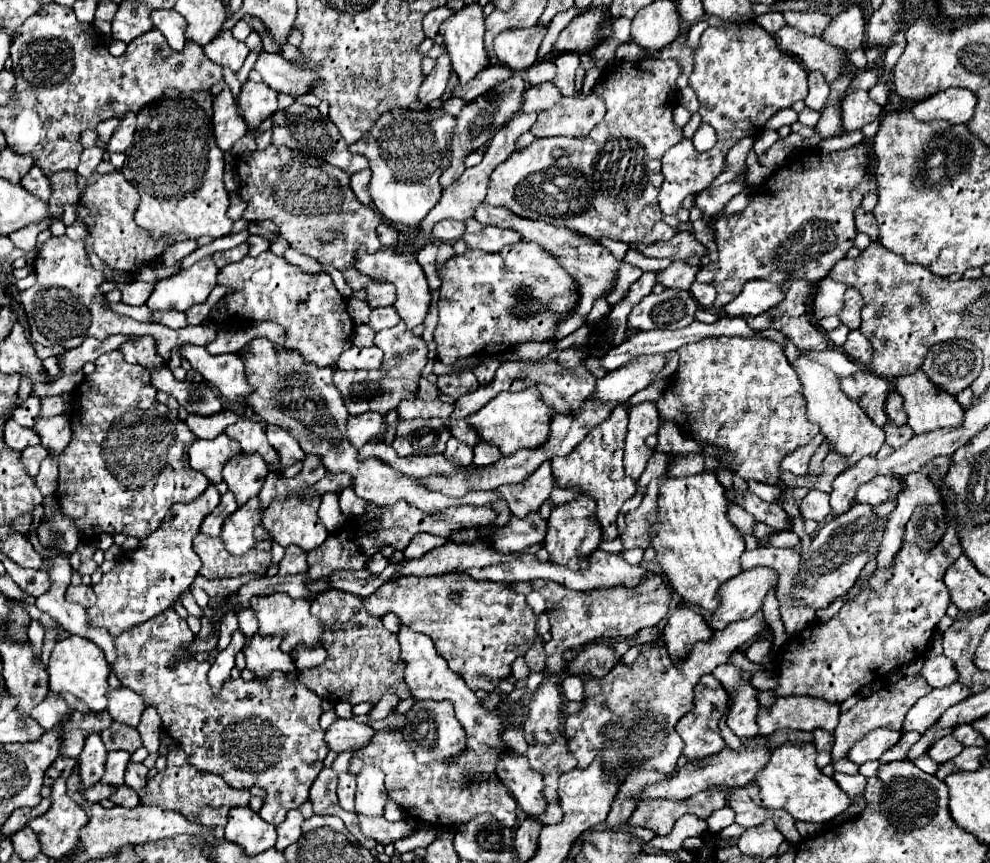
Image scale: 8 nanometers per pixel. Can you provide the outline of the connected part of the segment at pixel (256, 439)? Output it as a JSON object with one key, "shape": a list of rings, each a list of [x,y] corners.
{"shape":[[[240,417],[238,423],[234,423],[226,429],[226,435],[230,435],[230,439],[240,443],[244,455],[258,453],[268,463],[272,473],[282,475],[282,471],[278,467],[278,455],[276,455],[274,447],[270,447],[270,443],[266,441],[266,433],[260,423],[252,421],[248,417]]]}

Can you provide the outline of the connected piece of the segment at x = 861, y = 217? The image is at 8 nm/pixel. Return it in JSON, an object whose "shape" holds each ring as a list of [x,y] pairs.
{"shape":[[[858,207],[854,211],[854,221],[856,221],[856,229],[860,233],[866,233],[872,241],[878,241],[878,225],[872,213],[866,213],[862,207]]]}

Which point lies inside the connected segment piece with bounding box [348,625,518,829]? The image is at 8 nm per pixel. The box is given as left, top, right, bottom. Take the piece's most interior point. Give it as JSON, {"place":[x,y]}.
{"place":[444,794]}

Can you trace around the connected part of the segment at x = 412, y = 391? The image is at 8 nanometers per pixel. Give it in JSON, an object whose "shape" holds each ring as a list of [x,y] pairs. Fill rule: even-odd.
{"shape":[[[402,321],[392,329],[384,329],[376,333],[374,345],[384,351],[384,359],[380,365],[380,369],[384,371],[384,379],[382,379],[382,395],[378,395],[374,403],[370,403],[370,411],[378,411],[380,415],[386,415],[388,411],[398,409],[398,403],[402,399],[414,399],[418,391],[418,379],[422,377],[422,369],[428,363],[428,349],[426,349],[424,339],[408,331]]]}

